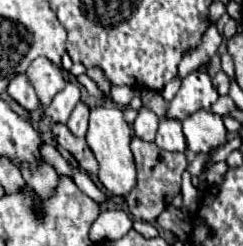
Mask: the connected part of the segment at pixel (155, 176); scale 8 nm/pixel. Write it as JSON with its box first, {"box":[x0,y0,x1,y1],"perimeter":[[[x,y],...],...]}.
{"box":[126,136,188,222],"perimeter":[[[138,136],[132,138],[132,154],[136,160],[138,170],[138,184],[132,190],[132,194],[126,196],[128,210],[134,218],[154,222],[156,216],[172,202],[172,198],[180,192],[180,176],[188,166],[188,160],[182,152],[168,152],[158,148],[154,142],[146,142]]]}

